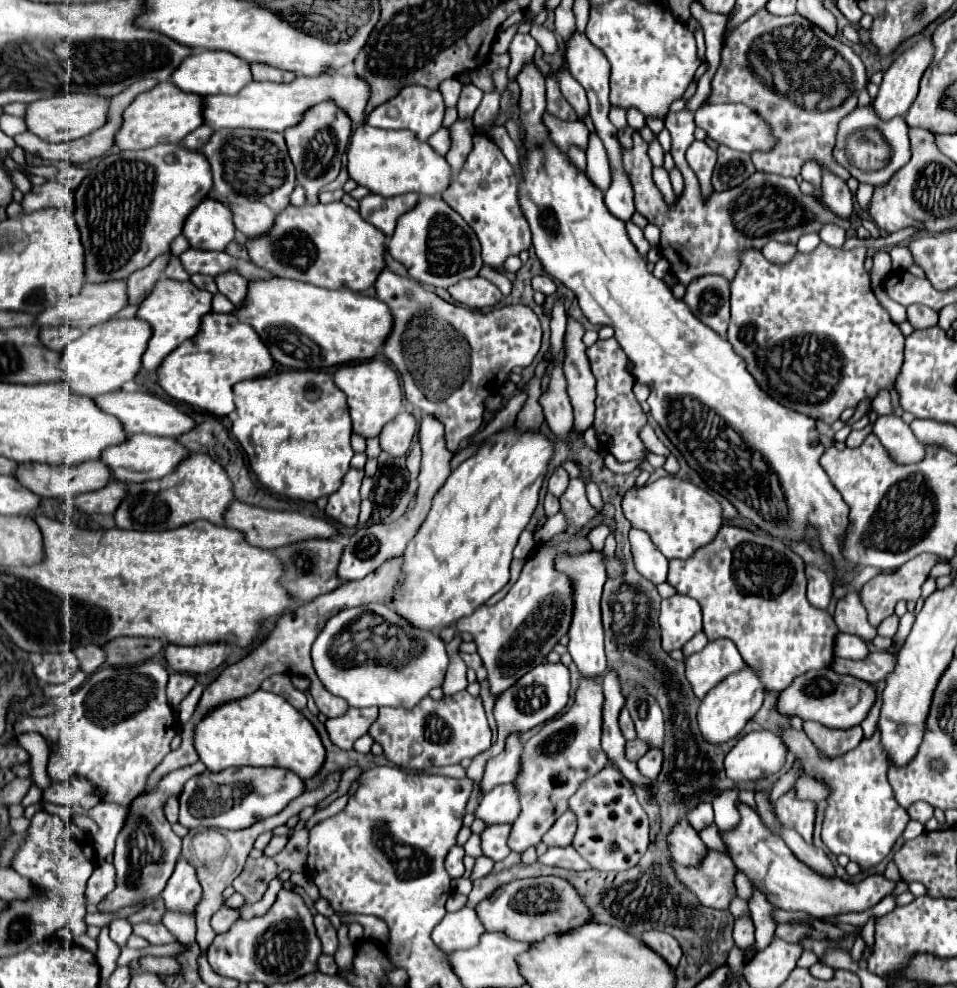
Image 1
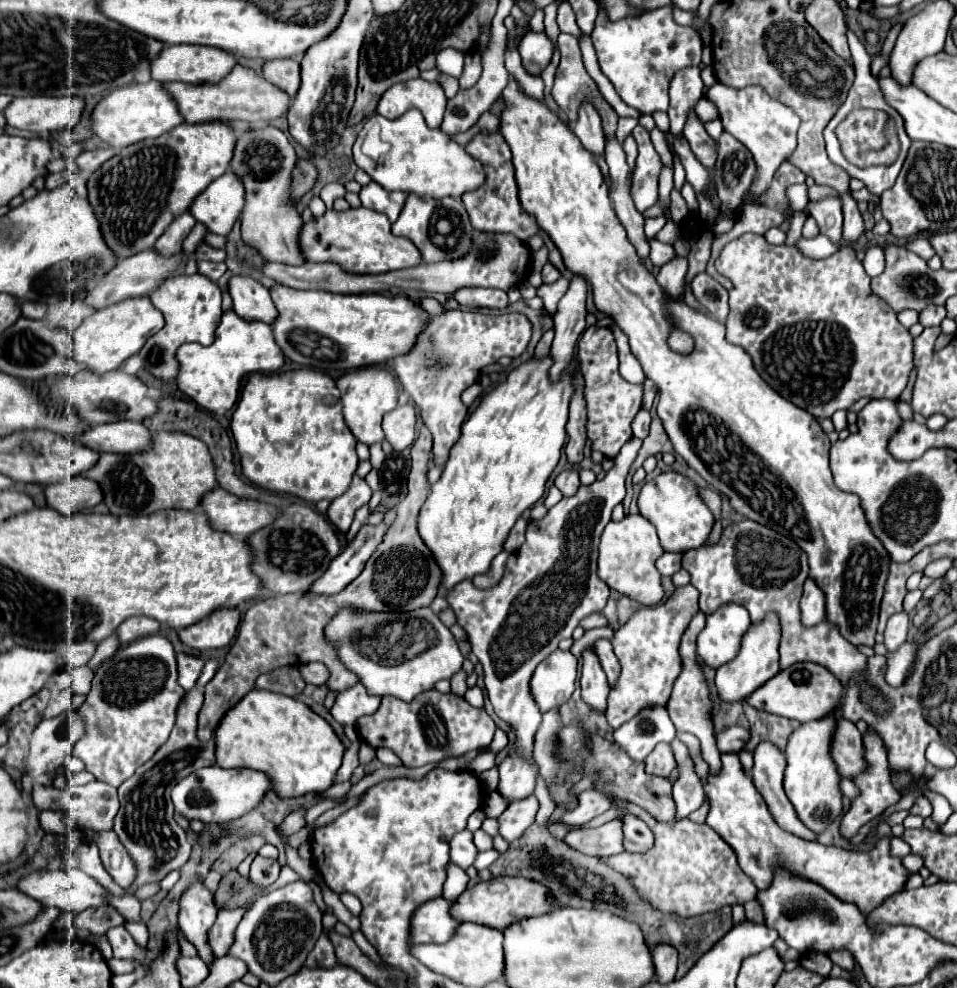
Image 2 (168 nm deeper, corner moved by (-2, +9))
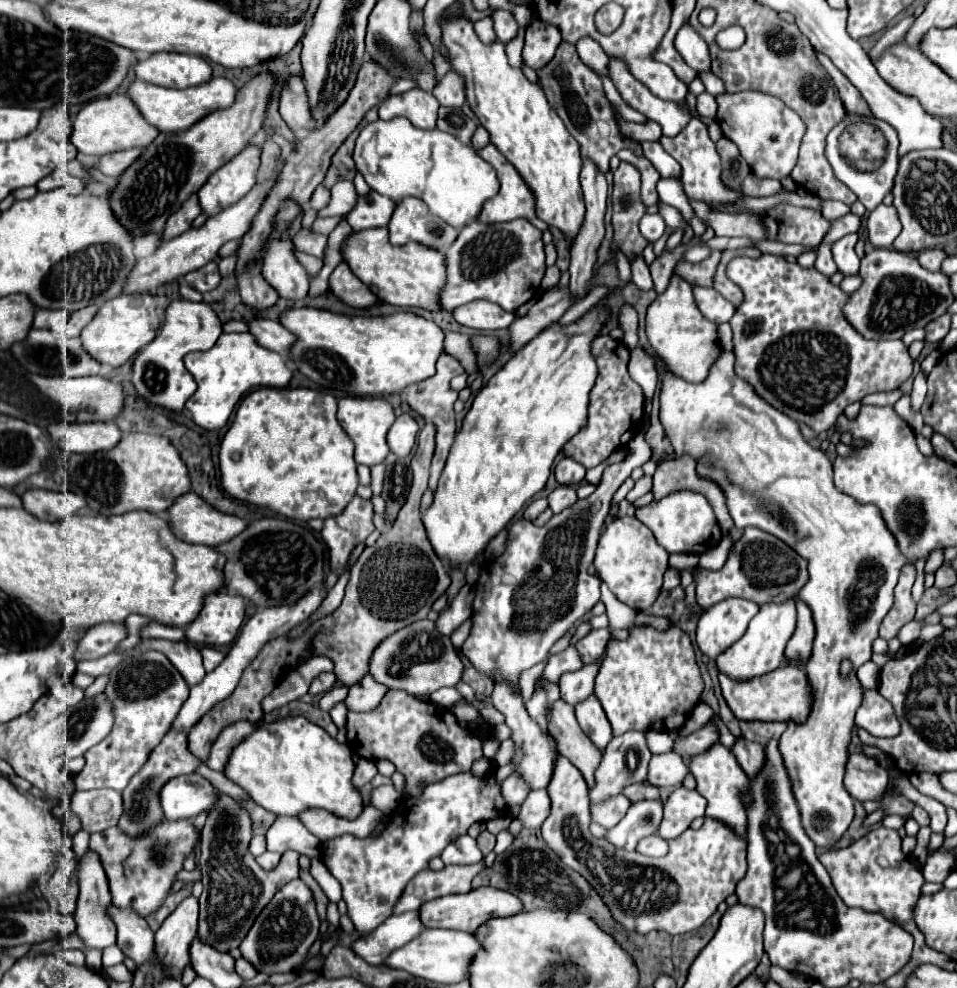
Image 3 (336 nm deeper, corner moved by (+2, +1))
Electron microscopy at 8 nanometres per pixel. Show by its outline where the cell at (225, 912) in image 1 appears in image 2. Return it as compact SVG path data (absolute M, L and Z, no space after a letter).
M258 855L250 867L250 879L260 887L272 885L278 879L278 873L280 873L278 859L270 859L262 855Z

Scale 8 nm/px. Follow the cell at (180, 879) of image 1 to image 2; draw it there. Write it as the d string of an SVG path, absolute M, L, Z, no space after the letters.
M192 883L182 899L180 899L180 915L178 925L184 937L198 949L198 955L204 963L212 965L214 953L208 945L208 931L216 921L216 905L212 893L204 887L204 883Z

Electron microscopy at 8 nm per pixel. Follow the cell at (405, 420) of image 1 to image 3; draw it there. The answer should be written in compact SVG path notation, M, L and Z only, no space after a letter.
M402 413L400 417L396 417L394 425L388 431L390 451L398 457L406 457L416 443L416 433L418 433L418 425L408 413Z

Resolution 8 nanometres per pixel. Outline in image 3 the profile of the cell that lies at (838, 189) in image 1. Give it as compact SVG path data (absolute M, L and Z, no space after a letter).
M850 233L850 235L844 235L840 241L834 243L832 255L834 255L834 261L836 261L838 269L840 269L844 275L858 273L860 259L858 259L858 255L854 253L856 241L858 241L858 235L856 235L856 233Z

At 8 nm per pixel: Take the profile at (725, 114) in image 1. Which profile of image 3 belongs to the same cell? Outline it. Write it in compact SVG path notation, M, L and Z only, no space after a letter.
M738 91L738 93L720 93L716 95L718 115L716 123L722 133L734 141L740 149L740 155L750 165L752 173L760 179L782 179L790 175L798 159L798 147L806 133L802 119L786 107L778 97L760 93L760 91Z

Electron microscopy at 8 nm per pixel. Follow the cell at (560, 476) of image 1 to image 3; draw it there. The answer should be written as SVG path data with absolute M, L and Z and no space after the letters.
M562 485L562 487L554 489L554 491L548 495L548 503L550 503L550 509L552 509L554 513L560 513L562 509L574 505L576 499L578 499L578 497L576 497L576 489L570 487L570 485L566 485L566 487Z

